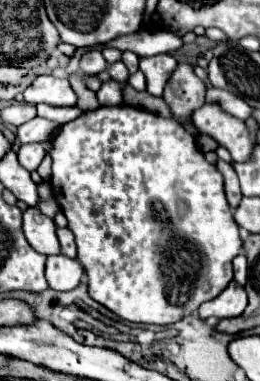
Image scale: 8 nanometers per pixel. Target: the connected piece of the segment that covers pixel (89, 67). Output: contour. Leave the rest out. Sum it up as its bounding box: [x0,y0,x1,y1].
[80,51,108,75]

